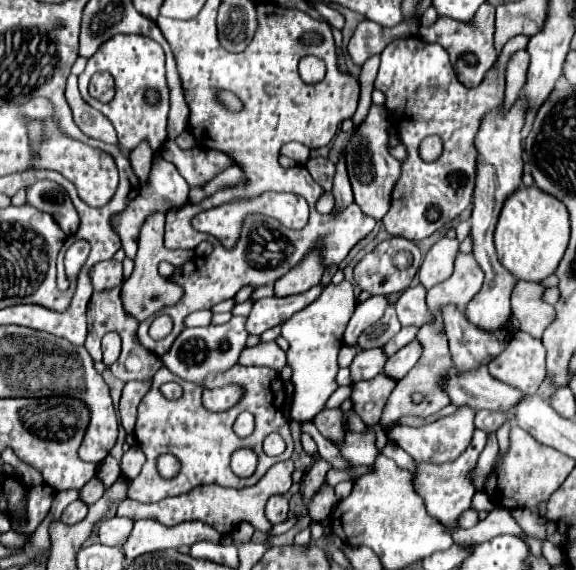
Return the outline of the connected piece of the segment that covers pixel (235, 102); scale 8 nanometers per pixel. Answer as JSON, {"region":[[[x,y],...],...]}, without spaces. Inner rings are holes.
{"region":[[[221,91],[221,93],[217,95],[217,99],[219,99],[227,109],[231,109],[231,111],[239,111],[239,109],[243,107],[241,99],[237,99],[231,91]]]}

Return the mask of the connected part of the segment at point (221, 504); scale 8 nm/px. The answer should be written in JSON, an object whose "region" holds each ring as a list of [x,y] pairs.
{"region":[[[291,459],[281,461],[281,463],[273,465],[271,471],[265,473],[257,485],[247,487],[247,489],[227,489],[227,487],[217,487],[217,485],[205,485],[205,487],[195,487],[193,491],[189,491],[185,495],[167,497],[167,499],[163,499],[159,503],[151,503],[151,505],[143,505],[143,503],[137,503],[133,499],[125,499],[125,503],[119,505],[117,515],[119,517],[129,517],[133,521],[145,519],[145,517],[157,519],[165,527],[175,527],[175,525],[185,523],[185,521],[203,521],[203,523],[215,527],[221,535],[233,533],[233,529],[239,523],[251,523],[257,531],[267,533],[271,529],[271,523],[263,515],[265,503],[271,495],[283,495],[283,493],[289,491],[291,483],[293,483],[291,481],[293,469],[295,467],[293,467]]]}

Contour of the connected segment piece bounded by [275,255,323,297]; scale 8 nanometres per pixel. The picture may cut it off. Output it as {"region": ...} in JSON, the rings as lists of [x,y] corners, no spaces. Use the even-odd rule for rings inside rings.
{"region":[[[309,255],[309,259],[303,259],[293,271],[289,271],[289,275],[283,275],[275,283],[275,295],[287,297],[287,295],[305,293],[321,281],[321,275],[323,267],[321,263],[317,263],[317,255]]]}

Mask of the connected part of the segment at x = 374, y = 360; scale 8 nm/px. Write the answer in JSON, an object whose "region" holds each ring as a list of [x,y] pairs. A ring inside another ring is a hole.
{"region":[[[367,349],[367,351],[359,351],[353,359],[353,363],[349,365],[351,369],[351,383],[363,381],[363,379],[373,379],[375,375],[381,373],[381,367],[385,365],[387,357],[383,355],[381,349]]]}

